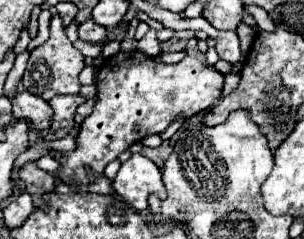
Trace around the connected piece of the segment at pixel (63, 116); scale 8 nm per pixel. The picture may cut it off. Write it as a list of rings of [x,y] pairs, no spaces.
[[[55,96],[49,106],[53,108],[53,116],[51,116],[51,126],[49,126],[49,136],[46,140],[57,140],[69,134],[69,130],[73,128],[73,116],[79,104],[83,104],[85,98],[81,96]]]

